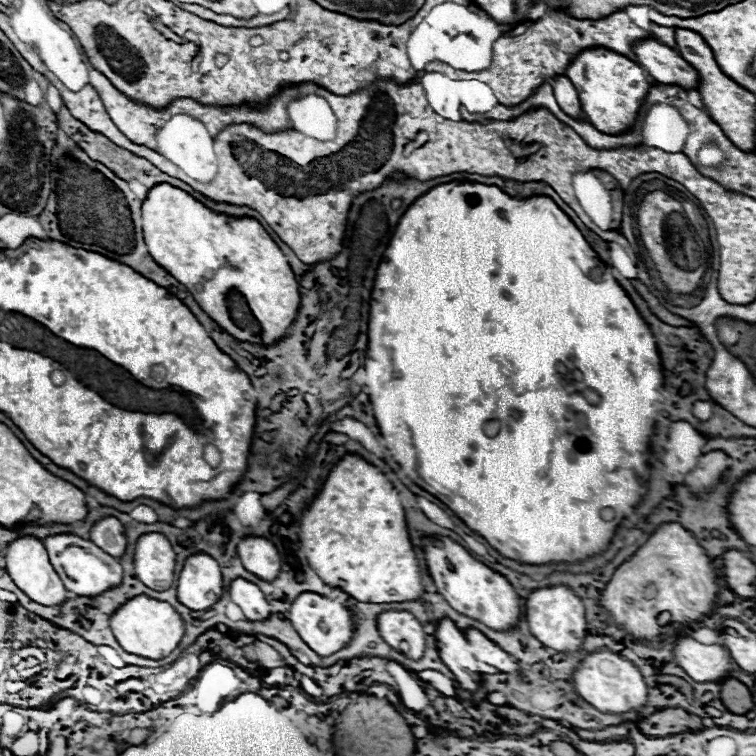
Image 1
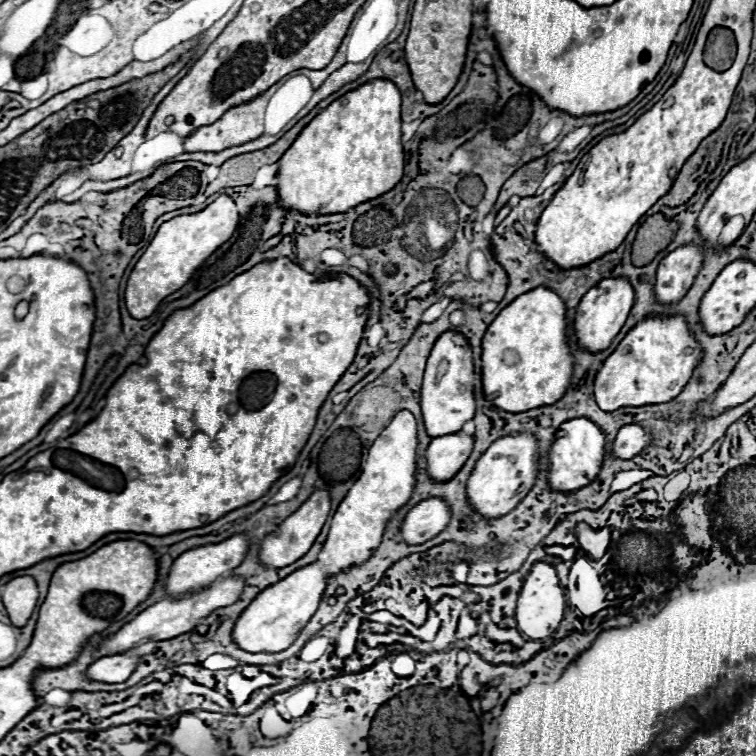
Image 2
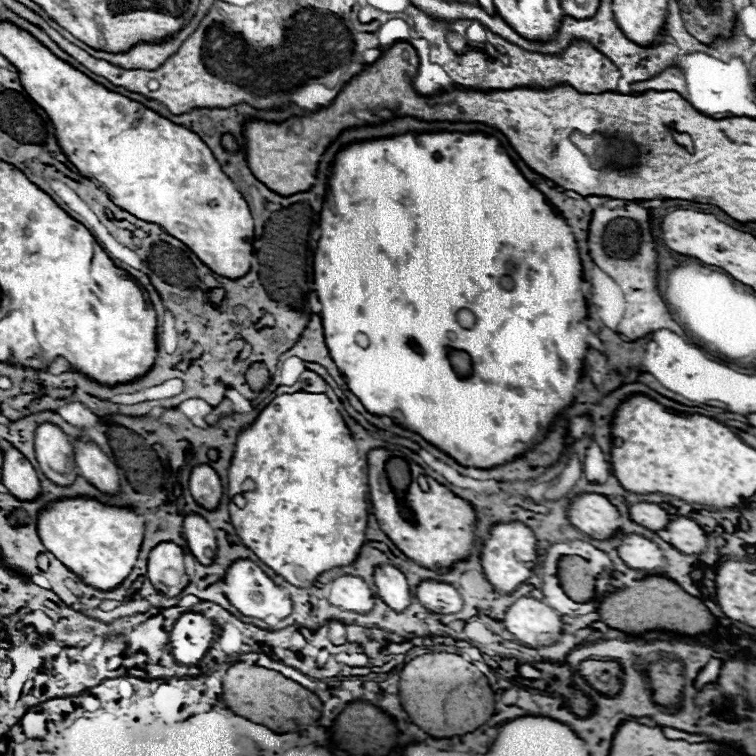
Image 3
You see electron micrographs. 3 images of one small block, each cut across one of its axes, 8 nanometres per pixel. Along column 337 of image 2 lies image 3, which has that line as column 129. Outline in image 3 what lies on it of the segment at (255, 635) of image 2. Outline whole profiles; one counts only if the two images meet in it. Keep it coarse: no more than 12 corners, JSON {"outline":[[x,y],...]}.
{"outline":[[90,498],[40,512],[44,546],[86,586],[114,590],[144,524]]}

